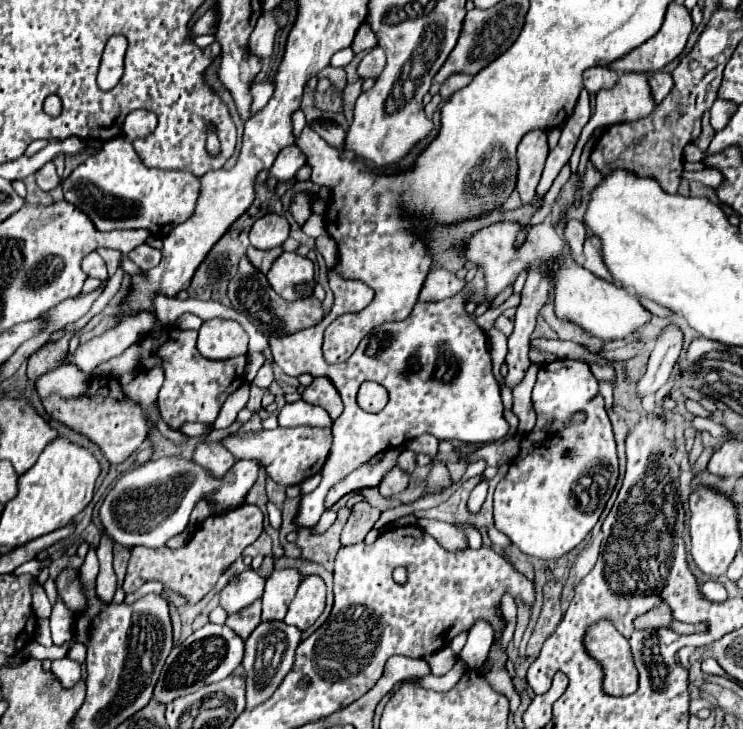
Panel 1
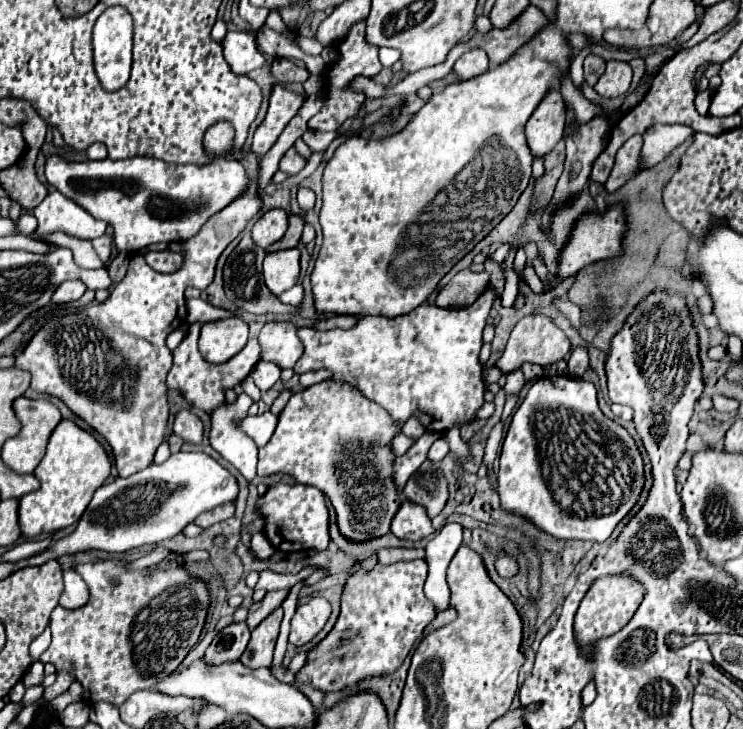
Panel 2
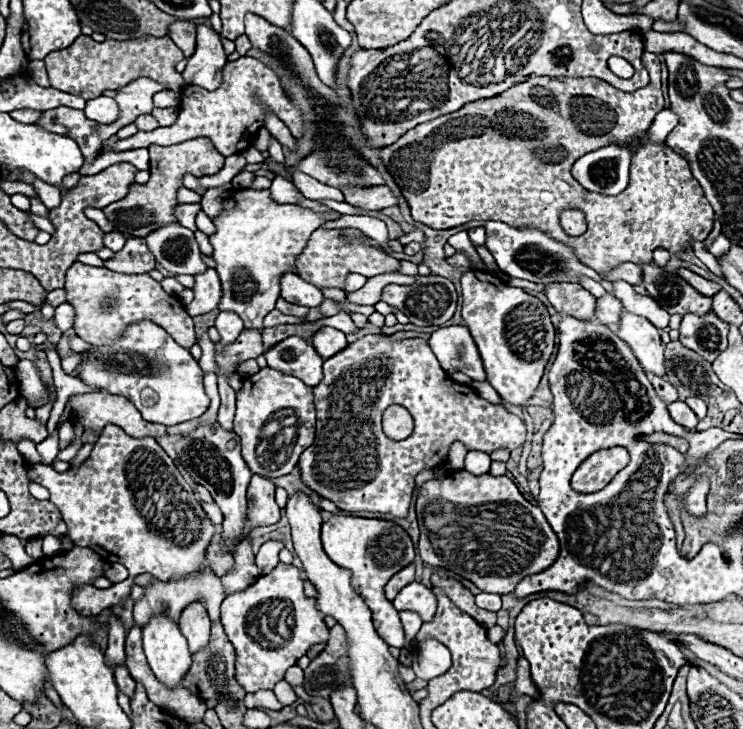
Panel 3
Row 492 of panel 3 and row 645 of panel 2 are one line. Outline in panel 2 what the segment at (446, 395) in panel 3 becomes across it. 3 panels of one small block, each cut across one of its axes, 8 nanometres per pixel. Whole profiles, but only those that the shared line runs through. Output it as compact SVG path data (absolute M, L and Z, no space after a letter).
M424 560L398 562L390 566L376 564L372 572L358 568L350 574L344 586L342 610L336 626L308 652L308 662L296 678L322 692L334 692L354 686L366 676L396 672L416 638L434 620L434 604L430 604L422 592L426 576L428 564Z

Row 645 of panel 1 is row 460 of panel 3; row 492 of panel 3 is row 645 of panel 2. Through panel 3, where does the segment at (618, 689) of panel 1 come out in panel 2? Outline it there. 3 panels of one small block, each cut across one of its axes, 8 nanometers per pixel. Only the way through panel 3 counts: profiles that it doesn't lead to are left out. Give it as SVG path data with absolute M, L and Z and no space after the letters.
M622 572L622 574L598 578L586 592L586 596L580 602L580 608L576 612L574 634L576 634L576 640L582 644L582 648L590 648L590 644L594 640L606 638L606 636L618 632L622 626L626 626L628 620L638 610L638 604L642 604L642 596L644 596L644 588L632 574Z

